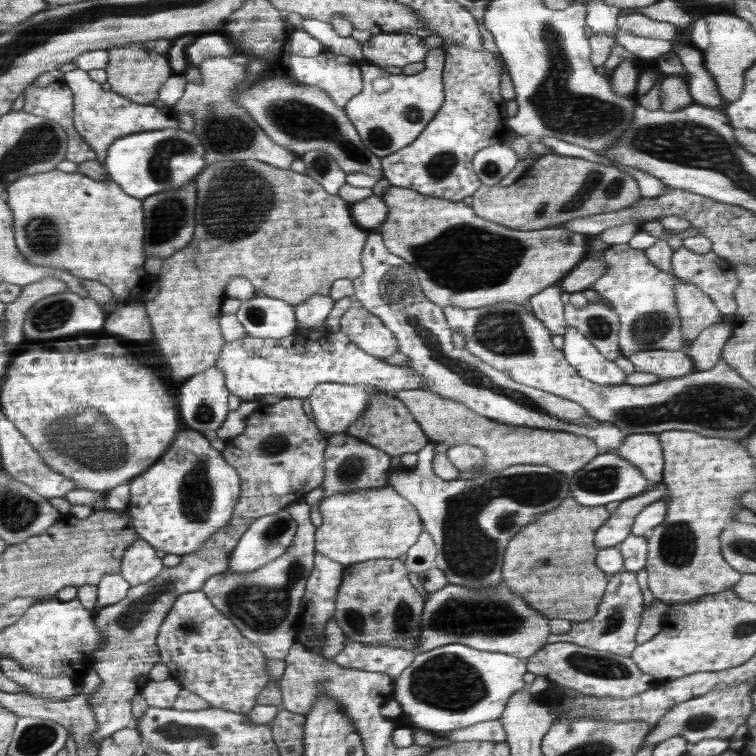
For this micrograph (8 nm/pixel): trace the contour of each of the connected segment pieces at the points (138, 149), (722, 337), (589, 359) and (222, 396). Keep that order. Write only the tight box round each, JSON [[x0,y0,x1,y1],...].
[[104,127,206,200],[688,317,733,371],[563,325,626,384],[176,365,230,434]]

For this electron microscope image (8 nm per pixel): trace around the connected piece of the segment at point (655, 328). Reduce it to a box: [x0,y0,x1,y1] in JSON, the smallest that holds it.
[584,243,684,354]

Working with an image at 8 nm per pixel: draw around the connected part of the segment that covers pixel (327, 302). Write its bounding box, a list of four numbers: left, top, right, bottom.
[294,294,336,337]

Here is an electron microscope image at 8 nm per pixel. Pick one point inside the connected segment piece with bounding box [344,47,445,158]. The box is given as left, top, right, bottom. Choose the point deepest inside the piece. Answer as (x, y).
(389, 113)

